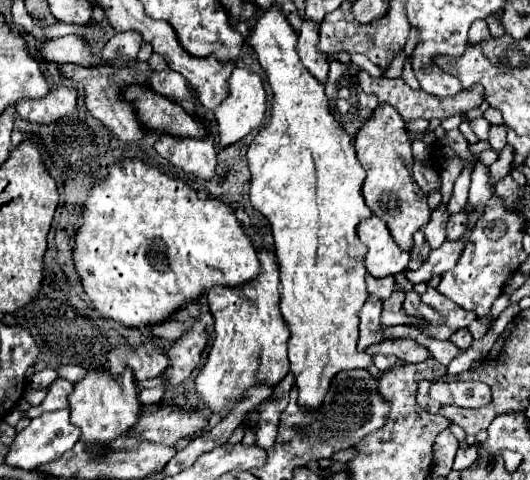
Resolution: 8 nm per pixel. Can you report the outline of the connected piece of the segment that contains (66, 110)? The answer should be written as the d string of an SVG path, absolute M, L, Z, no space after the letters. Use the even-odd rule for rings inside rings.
M57 86L43 100L19 100L17 114L35 124L51 124L65 114L71 114L77 104L77 90Z

